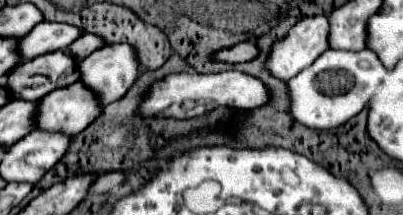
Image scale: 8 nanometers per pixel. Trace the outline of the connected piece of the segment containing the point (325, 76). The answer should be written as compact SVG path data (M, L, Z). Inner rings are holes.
M326 50L318 60L296 74L286 84L288 94L288 114L314 130L328 130L348 122L352 116L362 110L370 100L370 90L378 86L386 76L386 68L380 64L374 52L340 52Z

